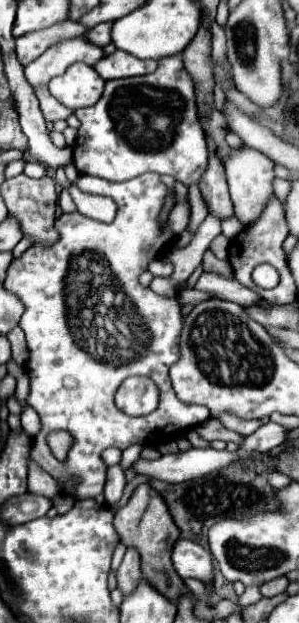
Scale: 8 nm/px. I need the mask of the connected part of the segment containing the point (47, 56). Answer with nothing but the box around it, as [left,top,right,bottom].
[25,36,105,90]

